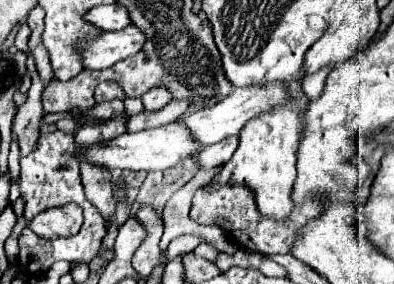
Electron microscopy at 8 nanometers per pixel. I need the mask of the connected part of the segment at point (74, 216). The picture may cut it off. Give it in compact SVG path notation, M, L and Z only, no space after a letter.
M69 203L69 205L47 209L39 213L31 222L28 222L24 216L20 216L17 218L17 223L20 223L20 235L25 227L31 227L33 233L47 237L47 239L67 237L79 231L83 223L83 211L79 205Z

